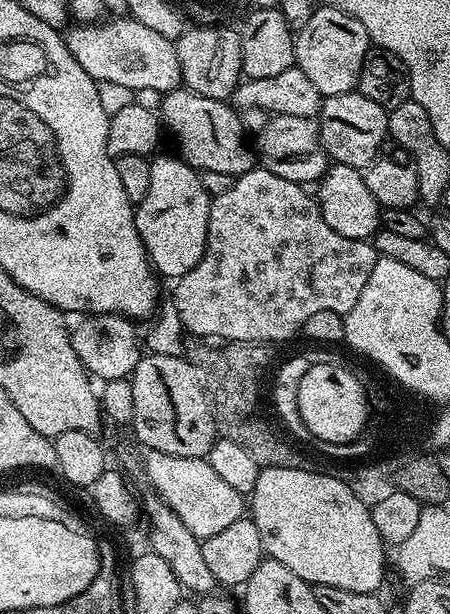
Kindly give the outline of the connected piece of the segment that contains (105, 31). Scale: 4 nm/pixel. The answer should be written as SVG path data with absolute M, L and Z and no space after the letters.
M130 16L114 17L99 24L77 24L72 30L69 28L66 40L70 55L74 55L82 71L98 83L122 83L122 87L130 87L133 91L145 88L171 93L181 84L175 44Z

